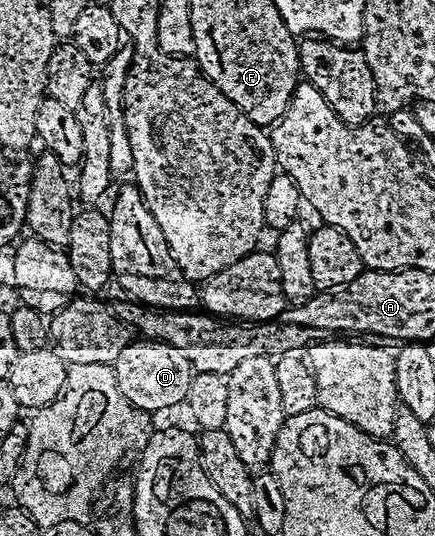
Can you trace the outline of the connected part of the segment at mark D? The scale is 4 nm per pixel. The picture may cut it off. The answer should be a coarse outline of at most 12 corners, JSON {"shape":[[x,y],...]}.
{"shape":[[134,340],[112,363],[135,410],[182,406],[195,371],[167,342]]}

